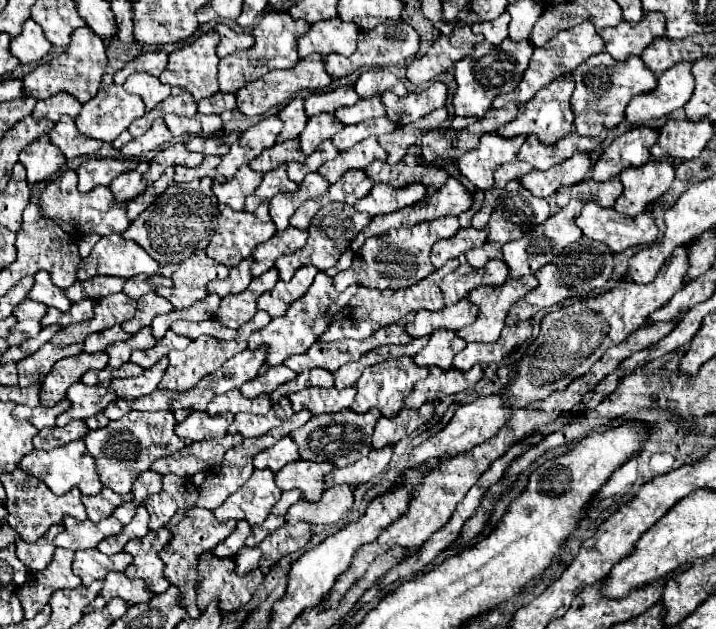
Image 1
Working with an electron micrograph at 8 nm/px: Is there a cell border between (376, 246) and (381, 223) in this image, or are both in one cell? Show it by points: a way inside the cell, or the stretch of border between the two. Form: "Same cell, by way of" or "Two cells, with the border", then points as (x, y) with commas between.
Two cells, with the border (355, 252), (360, 250), (367, 239), (378, 237), (387, 231), (414, 227), (417, 223), (431, 222), (433, 219), (440, 219), (446, 216), (458, 217)

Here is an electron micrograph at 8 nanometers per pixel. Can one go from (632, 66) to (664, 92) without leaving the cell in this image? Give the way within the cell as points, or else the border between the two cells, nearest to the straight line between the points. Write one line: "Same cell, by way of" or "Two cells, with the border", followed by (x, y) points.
Two cells, with the border (626, 120), (625, 111), (627, 105), (631, 102), (631, 99), (635, 98), (635, 95), (647, 94), (649, 91), (654, 91), (658, 83), (657, 77)

